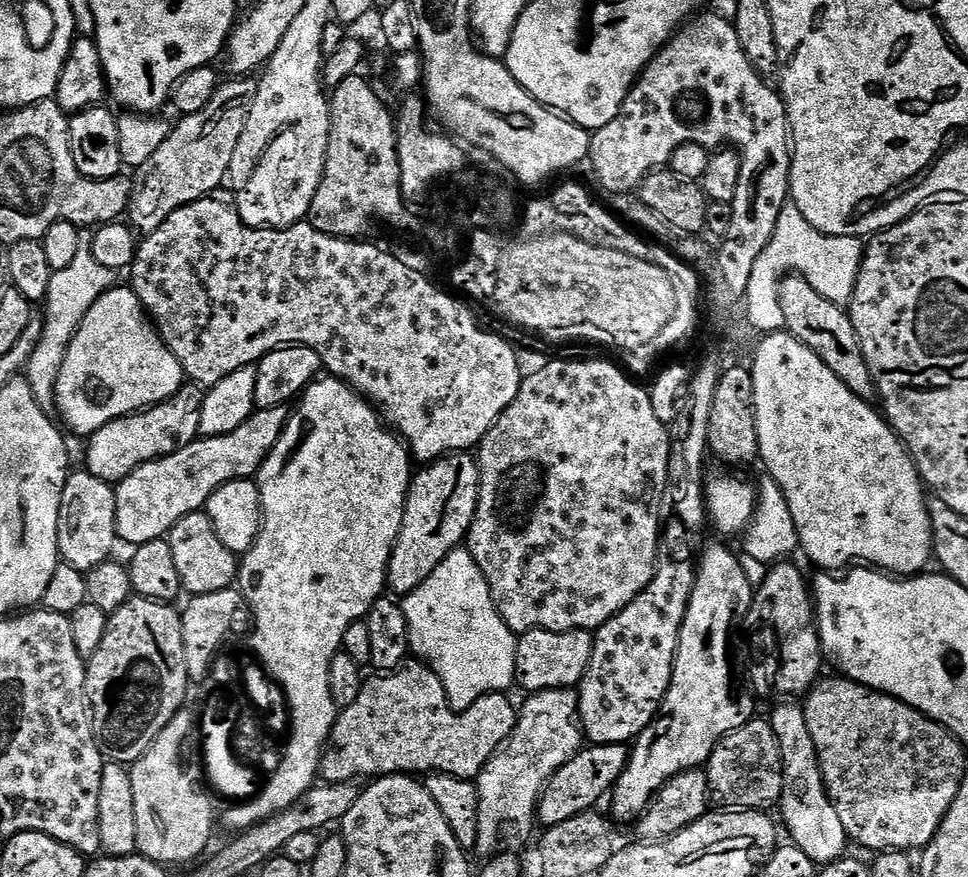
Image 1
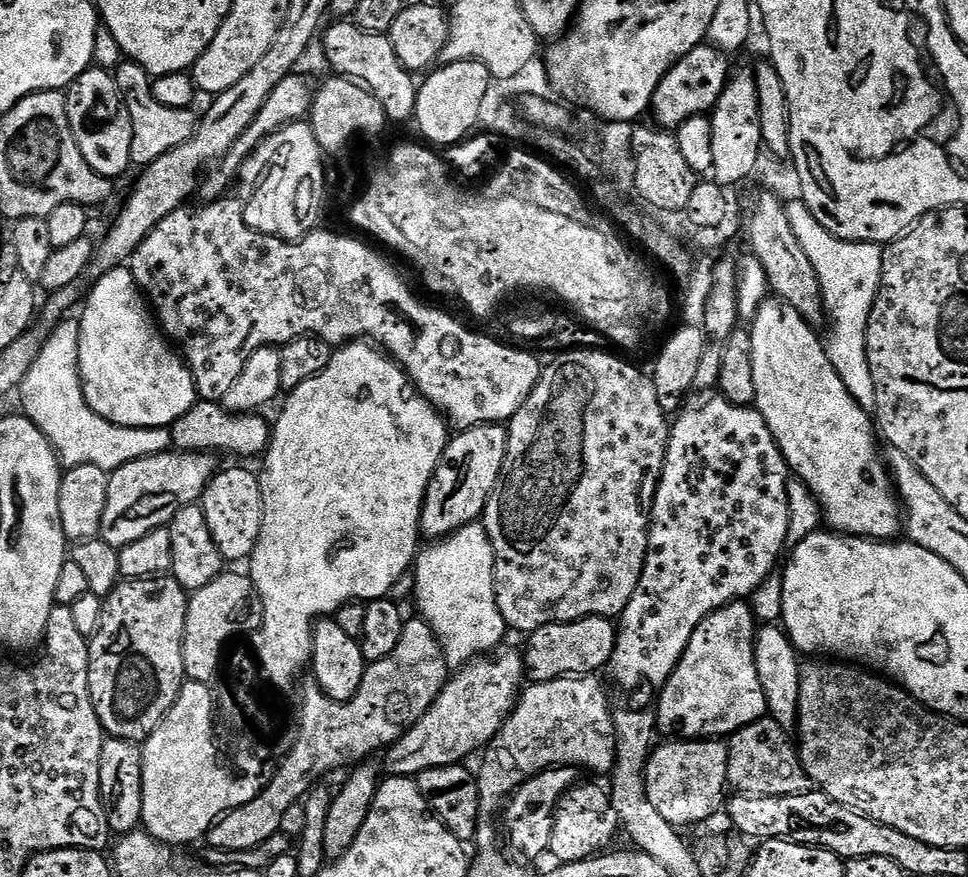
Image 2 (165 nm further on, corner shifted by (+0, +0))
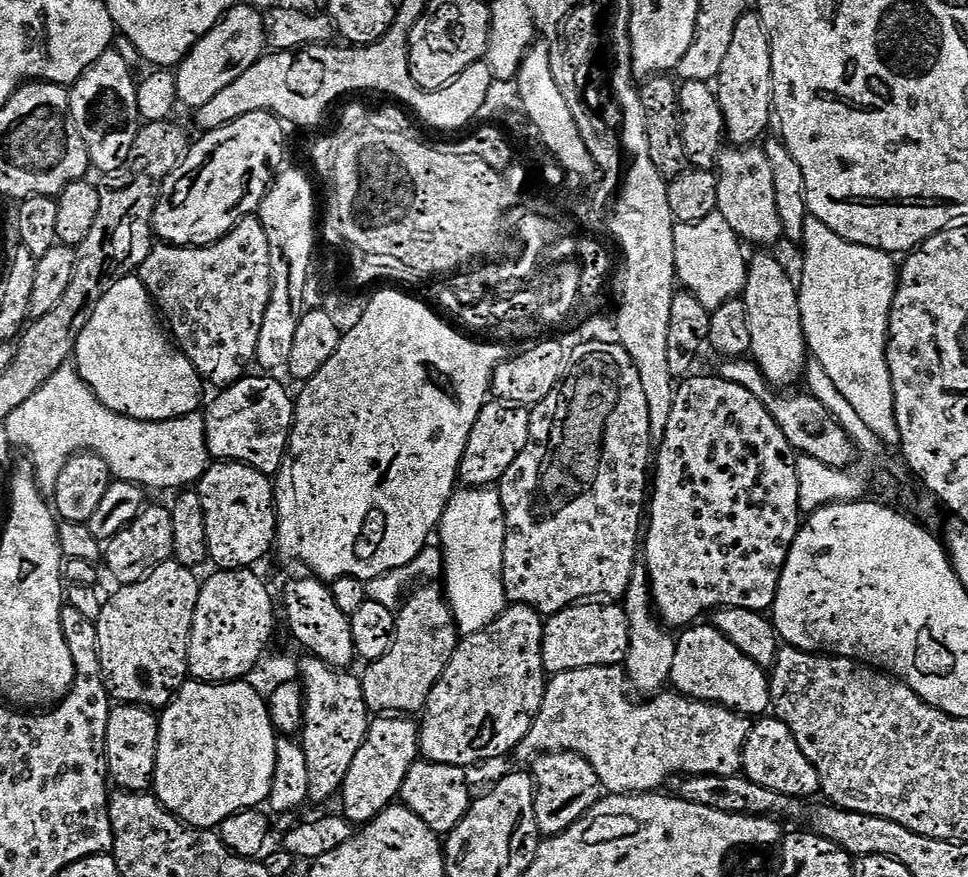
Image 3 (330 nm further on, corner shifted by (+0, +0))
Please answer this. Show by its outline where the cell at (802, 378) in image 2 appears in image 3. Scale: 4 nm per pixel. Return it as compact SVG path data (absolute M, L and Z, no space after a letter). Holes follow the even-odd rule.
M760 250L756 257L751 257L748 266L748 281L744 287L742 298L750 310L750 338L752 339L751 357L764 373L765 381L769 385L777 384L777 389L784 390L787 384L792 384L796 379L805 375L810 363L808 343L804 337L802 314L800 313L800 293L795 279L788 277L788 272L771 256L771 251Z

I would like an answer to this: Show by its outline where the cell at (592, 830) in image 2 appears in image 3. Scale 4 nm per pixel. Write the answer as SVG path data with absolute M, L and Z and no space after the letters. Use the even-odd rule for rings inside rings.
M546 752L535 757L532 766L530 772L536 782L536 827L541 837L562 834L602 798L602 785L594 766L576 752Z

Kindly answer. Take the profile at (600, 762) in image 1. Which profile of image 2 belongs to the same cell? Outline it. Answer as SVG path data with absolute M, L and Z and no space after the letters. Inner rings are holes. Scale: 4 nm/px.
M572 766L548 768L521 784L512 793L502 812L502 828L503 831L504 828L508 831L508 840L514 851L521 852L524 856L540 856L548 852L550 834L554 830L556 806L571 788L576 787L576 772L577 769Z

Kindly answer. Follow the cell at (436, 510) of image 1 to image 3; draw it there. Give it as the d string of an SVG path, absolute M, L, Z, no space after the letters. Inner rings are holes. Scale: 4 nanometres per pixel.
M499 398L489 399L479 412L467 440L459 468L459 481L465 487L491 487L499 483L506 470L514 464L514 459L526 448L531 421L531 409L527 405Z

